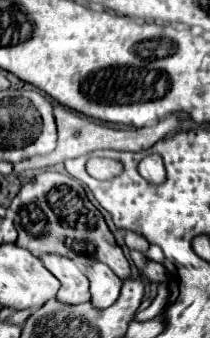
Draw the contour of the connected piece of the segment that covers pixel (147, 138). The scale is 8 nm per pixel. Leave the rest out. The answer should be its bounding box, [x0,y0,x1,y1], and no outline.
[42,104,180,168]

